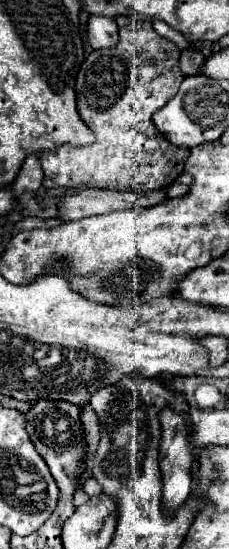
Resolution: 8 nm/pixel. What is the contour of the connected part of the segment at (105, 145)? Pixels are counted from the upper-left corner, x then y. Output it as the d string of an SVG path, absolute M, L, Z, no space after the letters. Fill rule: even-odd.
M148 20L132 22L120 28L120 42L110 50L94 50L80 66L76 76L76 104L84 124L94 132L96 140L88 146L60 146L56 152L42 150L40 164L44 170L42 186L48 190L72 188L88 184L108 190L154 190L166 188L184 172L184 162L190 154L188 148L176 148L156 130L152 114L162 108L168 98L174 98L182 84L182 72L176 58L176 44L154 32Z

